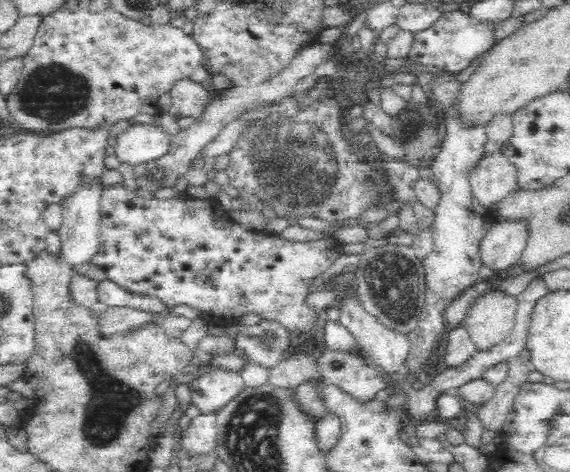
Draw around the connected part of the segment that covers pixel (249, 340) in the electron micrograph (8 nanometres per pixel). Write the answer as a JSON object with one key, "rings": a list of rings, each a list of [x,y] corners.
{"rings":[[[266,318],[257,325],[241,326],[235,347],[243,349],[244,355],[269,369],[291,351],[289,340],[290,332],[282,324]]]}

